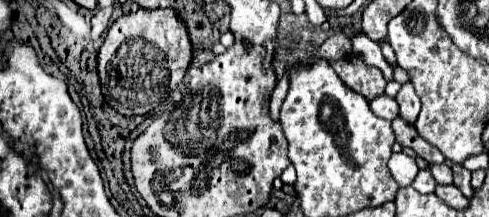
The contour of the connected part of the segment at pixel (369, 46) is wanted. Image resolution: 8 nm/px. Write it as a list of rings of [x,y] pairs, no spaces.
[[[356,32],[350,40],[352,40],[352,52],[354,54],[360,54],[366,64],[380,66],[382,72],[384,72],[384,76],[386,76],[386,80],[392,80],[392,68],[386,62],[386,58],[382,56],[380,44],[376,44],[374,40],[370,40],[364,32]]]

